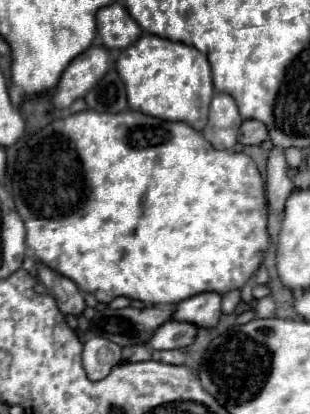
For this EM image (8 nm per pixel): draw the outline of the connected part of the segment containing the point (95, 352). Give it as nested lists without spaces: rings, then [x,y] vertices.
[[[93,336],[85,342],[83,366],[89,380],[93,382],[103,380],[111,372],[111,368],[117,366],[119,362],[121,362],[121,348],[115,346],[115,342],[101,336]]]

